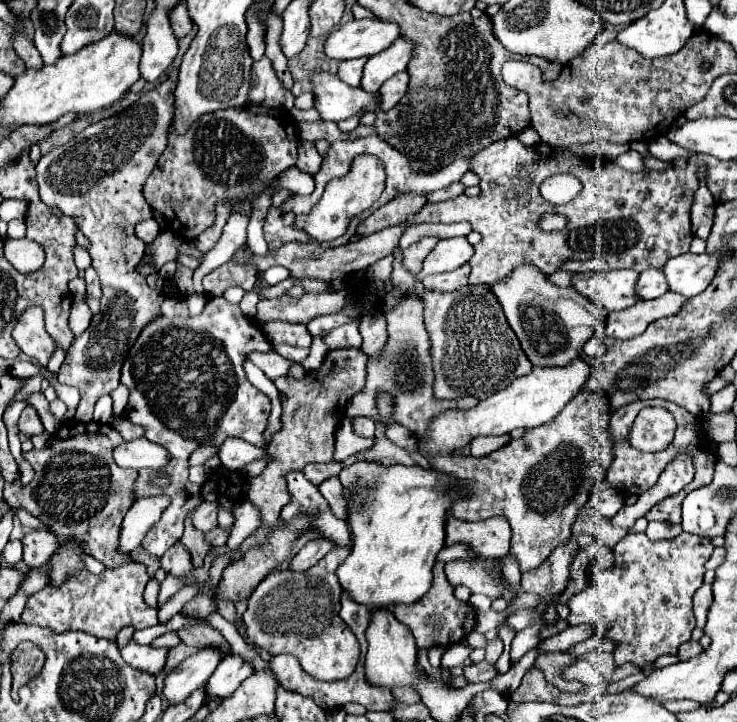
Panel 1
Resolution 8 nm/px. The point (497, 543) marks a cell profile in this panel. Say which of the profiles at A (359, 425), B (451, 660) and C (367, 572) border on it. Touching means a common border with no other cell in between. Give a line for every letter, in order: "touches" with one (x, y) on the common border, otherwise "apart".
A: apart
B: apart
C: touches (444, 530)

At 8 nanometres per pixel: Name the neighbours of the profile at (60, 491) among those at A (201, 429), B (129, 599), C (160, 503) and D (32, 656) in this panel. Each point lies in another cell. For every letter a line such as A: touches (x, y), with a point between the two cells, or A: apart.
A: touches (131, 488)
B: touches (118, 565)
C: touches (119, 532)
D: apart

